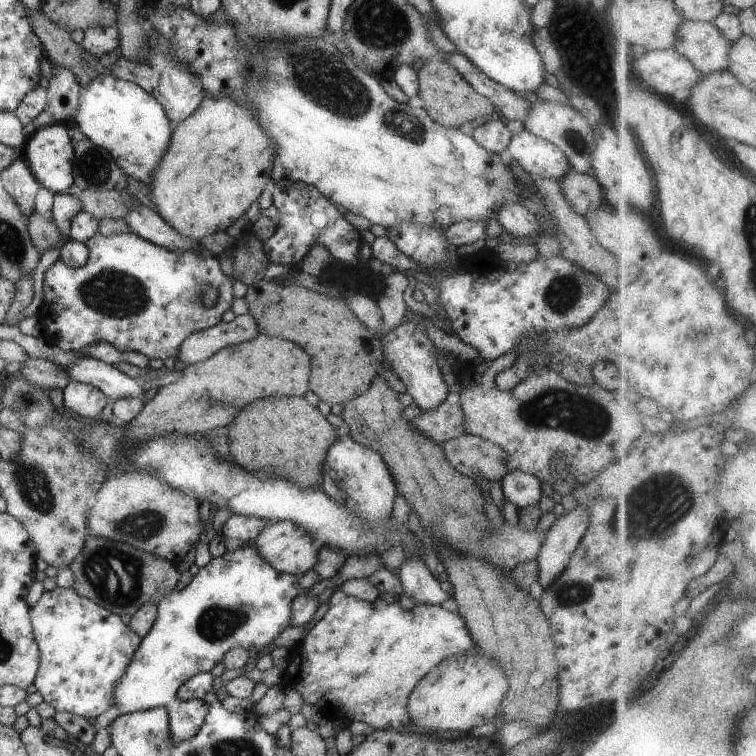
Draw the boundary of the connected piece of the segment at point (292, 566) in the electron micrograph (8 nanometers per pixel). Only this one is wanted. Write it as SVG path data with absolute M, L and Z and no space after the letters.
M292 520L270 523L253 540L260 556L278 572L302 576L318 562L312 536Z

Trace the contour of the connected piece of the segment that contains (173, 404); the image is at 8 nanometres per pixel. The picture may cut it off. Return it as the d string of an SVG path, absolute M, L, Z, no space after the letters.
M260 333L254 340L250 340L250 342L243 342L242 344L238 344L238 346L227 346L222 350L219 350L211 356L204 360L204 362L197 362L196 364L186 365L182 372L182 377L178 379L178 381L174 383L170 383L166 386L160 387L156 396L150 400L150 402L145 402L140 414L132 422L128 422L128 424L124 424L126 426L126 434L122 434L124 438L128 438L128 440L124 440L124 444L126 446L132 446L132 442L134 440L152 440L152 438L156 438L156 436L160 436L162 433L171 433L177 432L178 434L184 433L187 435L198 434L198 432L206 433L208 430L212 430L212 428L224 427L232 424L234 422L234 416L244 408L244 406L248 406L250 402L256 402L256 400L268 398L271 395L275 397L290 397L290 396L300 396L304 397L306 392L309 389L309 378L311 375L311 360L309 354L298 346L294 341L284 340L278 337L266 336Z

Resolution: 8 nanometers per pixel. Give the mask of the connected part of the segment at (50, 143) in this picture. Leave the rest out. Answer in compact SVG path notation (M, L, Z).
M54 122L49 125L40 127L31 133L20 153L26 159L34 178L42 189L54 194L64 194L75 189L72 165L74 148L71 146L68 130L62 124Z

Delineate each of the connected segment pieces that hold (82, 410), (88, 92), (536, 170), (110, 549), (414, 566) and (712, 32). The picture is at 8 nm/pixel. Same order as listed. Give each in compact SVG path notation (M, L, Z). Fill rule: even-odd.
M70 381L62 389L64 406L70 408L73 414L84 418L96 418L104 410L108 396L95 386Z
M101 72L82 88L80 106L73 116L76 129L96 146L108 150L127 177L150 188L150 174L158 166L162 154L166 154L172 138L173 130L164 107L137 84L104 76Z
M524 129L511 136L508 152L532 178L548 178L561 181L570 170L566 154L551 142L538 138Z
M94 534L87 536L82 552L68 567L75 576L73 589L80 596L120 616L132 616L144 604L157 605L164 594L174 589L181 575L178 567L164 558Z
M405 558L398 568L398 576L404 590L402 595L410 596L416 605L441 605L450 600L451 593L442 590L422 558Z
M687 21L678 32L675 49L685 54L706 75L730 69L732 46L734 43L714 21Z

